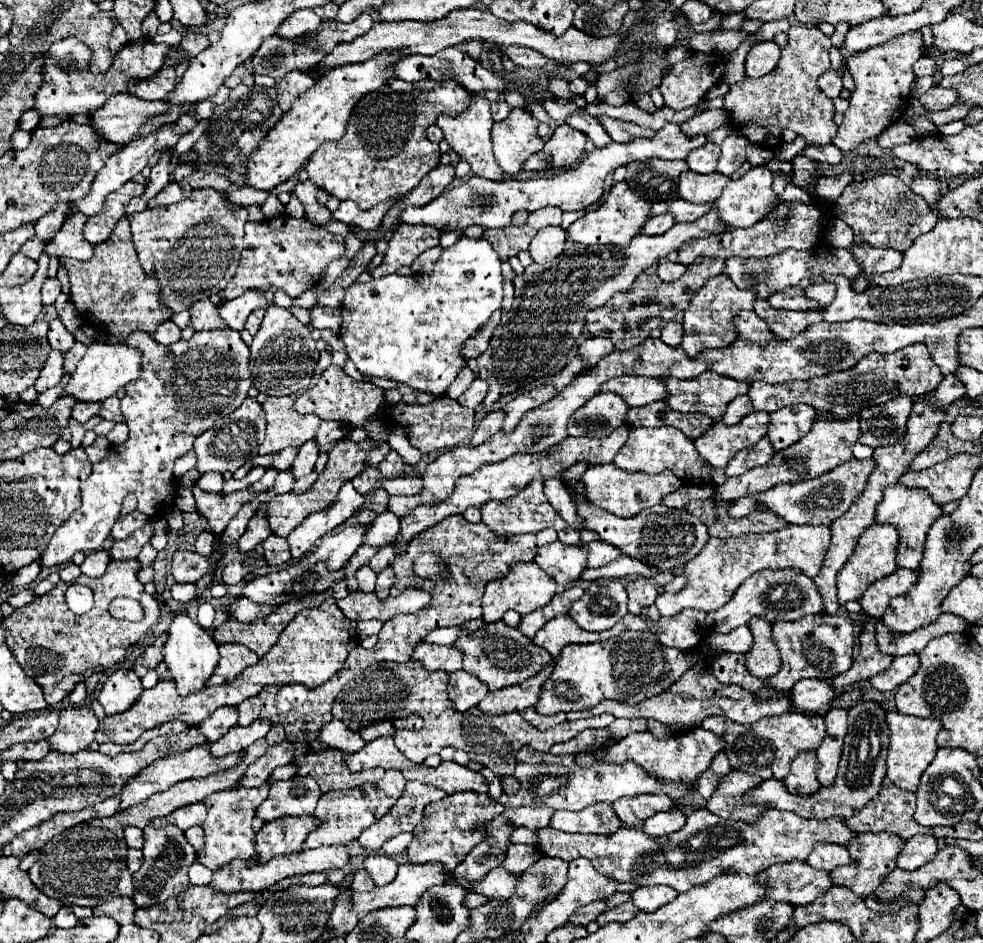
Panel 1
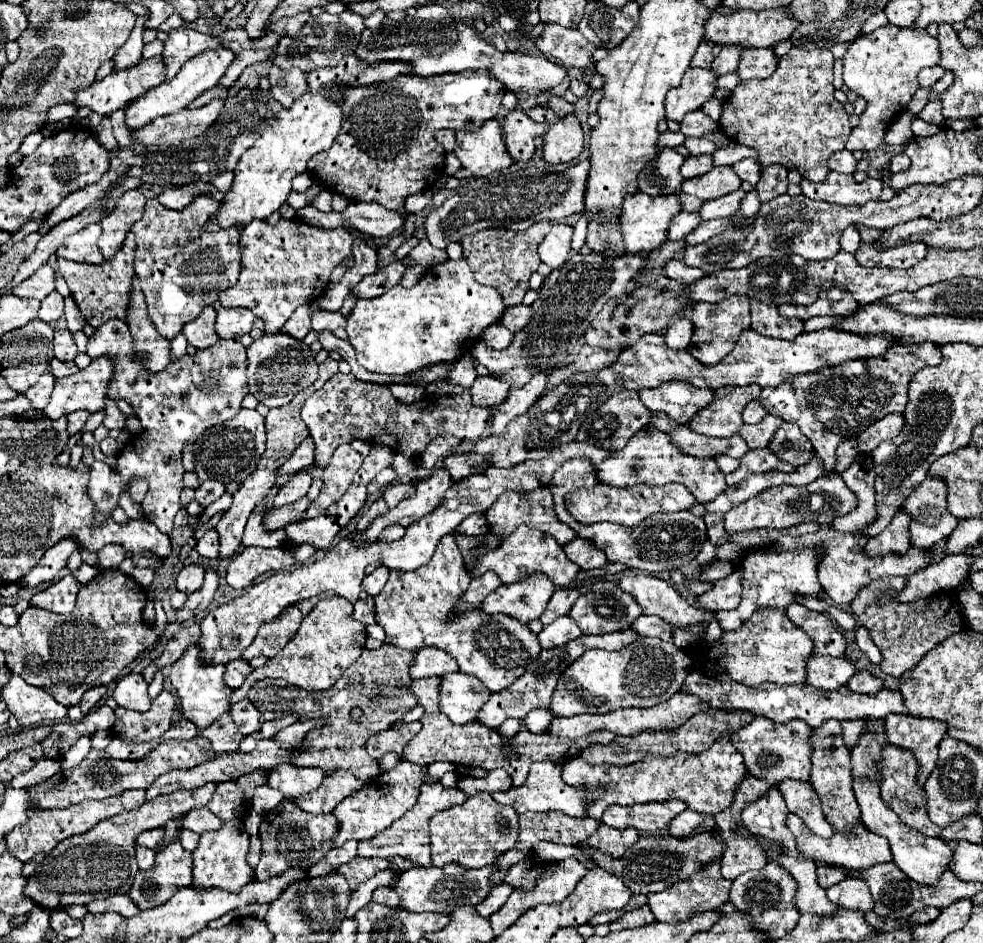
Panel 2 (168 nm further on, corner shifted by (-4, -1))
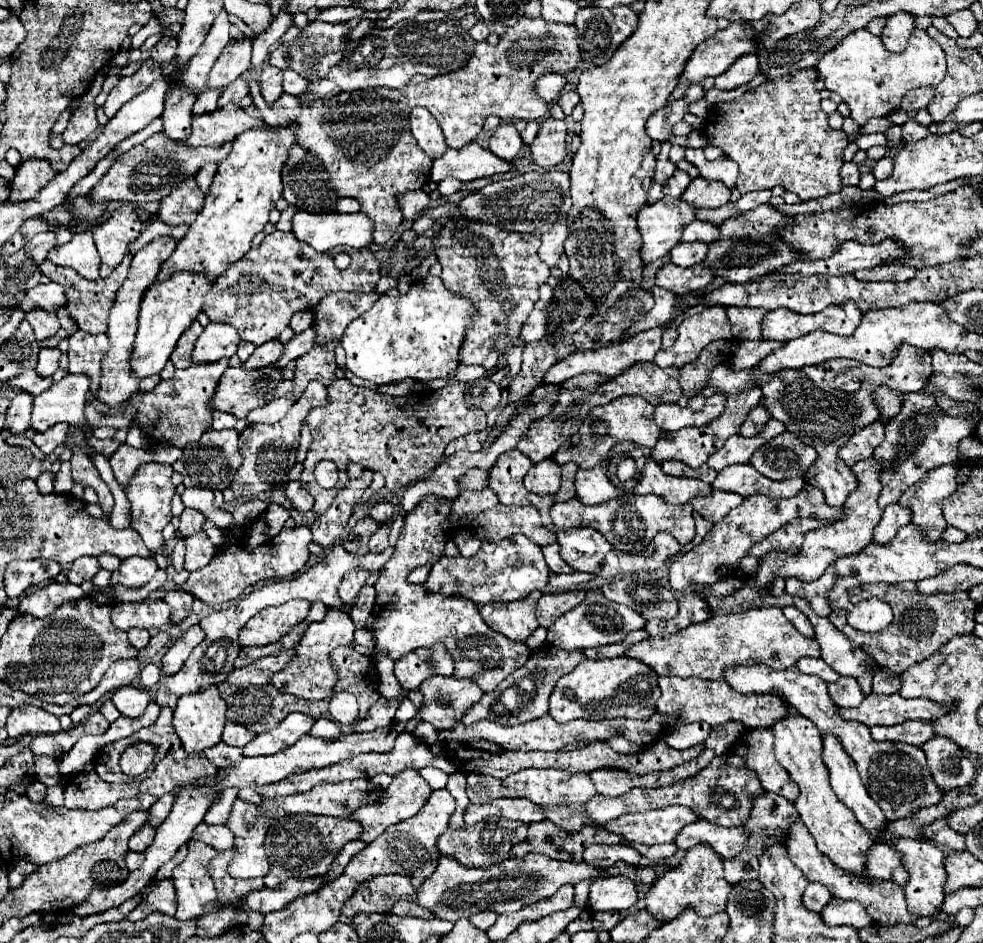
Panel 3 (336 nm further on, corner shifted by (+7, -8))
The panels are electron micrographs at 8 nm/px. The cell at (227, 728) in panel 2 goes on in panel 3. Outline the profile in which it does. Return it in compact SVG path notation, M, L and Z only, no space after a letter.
M220 742L218 746L212 746L210 750L204 750L206 758L218 766L218 768L228 768L228 766L234 766L238 764L244 754L242 754L242 748L234 748L234 746L226 746L224 742Z

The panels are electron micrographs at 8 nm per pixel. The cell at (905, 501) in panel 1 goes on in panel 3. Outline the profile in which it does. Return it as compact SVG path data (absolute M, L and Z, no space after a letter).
M958 462L928 470L926 476L910 486L898 500L898 504L912 510L912 522L924 526L934 542L942 540L942 528L946 528L942 502L956 490L956 476Z

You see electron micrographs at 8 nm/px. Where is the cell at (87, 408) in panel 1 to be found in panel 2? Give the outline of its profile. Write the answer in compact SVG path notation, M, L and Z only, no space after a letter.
M73 411L73 413L69 413L67 415L67 419L69 419L69 433L79 433L79 431L83 431L83 427L85 427L85 421L87 421L87 417L89 417L91 413L89 411Z

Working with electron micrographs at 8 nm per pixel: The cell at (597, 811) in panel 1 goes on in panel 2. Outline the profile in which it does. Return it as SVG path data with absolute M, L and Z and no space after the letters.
M605 823L599 825L599 829L589 837L589 845L597 847L599 851L605 851L609 855L621 857L627 847L631 847L639 839L639 831L633 827L627 829L613 829Z

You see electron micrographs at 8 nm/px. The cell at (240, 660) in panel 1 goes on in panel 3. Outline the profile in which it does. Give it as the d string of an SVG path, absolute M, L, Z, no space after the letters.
M280 650L278 654L260 658L258 662L254 662L254 664L250 664L246 668L230 672L230 676L226 678L226 682L222 686L218 686L220 696L228 698L232 692L236 692L240 688L254 686L254 684L260 684L260 686L268 684L272 680L272 676L276 672L280 672L292 660L294 654L296 654L294 650Z

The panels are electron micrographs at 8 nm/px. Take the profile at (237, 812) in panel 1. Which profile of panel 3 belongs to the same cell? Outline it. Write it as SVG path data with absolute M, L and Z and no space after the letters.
M188 842L188 846L188 858L172 874L172 882L178 896L178 920L200 918L204 906L216 900L214 884L206 874L206 862L214 858L216 850L212 846L206 846L204 842Z

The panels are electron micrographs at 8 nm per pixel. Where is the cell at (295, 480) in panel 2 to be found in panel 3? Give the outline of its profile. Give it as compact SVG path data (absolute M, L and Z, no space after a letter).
M270 504L270 508L266 510L266 514L264 514L264 522L266 522L266 526L268 526L268 530L266 530L266 536L268 538L274 538L280 530L282 530L282 526L284 526L284 522L290 518L290 512L286 510L286 508L282 508L282 506L278 506L278 504Z

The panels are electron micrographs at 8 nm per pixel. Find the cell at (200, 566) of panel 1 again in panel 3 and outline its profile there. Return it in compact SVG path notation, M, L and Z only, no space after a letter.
M172 590L172 592L166 592L164 602L166 602L168 608L170 608L170 622L172 622L172 624L180 624L182 620L186 620L186 618L190 616L194 598L192 598L192 594Z

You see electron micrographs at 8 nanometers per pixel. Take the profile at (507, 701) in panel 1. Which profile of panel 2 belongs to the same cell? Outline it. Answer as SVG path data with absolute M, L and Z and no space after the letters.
M619 631L619 633L605 633L605 635L581 635L561 647L553 647L553 649L545 649L541 651L541 655L535 659L535 663L531 663L529 671L525 671L525 675L521 675L521 679L517 679L517 683L511 683L505 691L493 693L489 697L489 701L481 707L477 719L487 725L497 729L505 719L517 717L523 719L531 709L549 709L551 703L551 695L553 695L553 687L557 683L557 677L561 675L561 671L565 671L565 667L569 667L571 659L581 657L587 649L607 649L607 651L619 651L621 647L629 645L633 639L637 637L635 631Z

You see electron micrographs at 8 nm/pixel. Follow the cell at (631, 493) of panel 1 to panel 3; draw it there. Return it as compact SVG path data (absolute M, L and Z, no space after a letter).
M652 494L634 496L632 502L624 502L622 498L612 498L598 506L582 506L582 502L572 498L568 502L556 504L552 508L550 516L552 516L554 526L562 528L562 530L590 526L590 528L598 530L614 548L618 548L622 552L642 552L658 532L672 534L678 542L682 542L682 546L690 544L696 534L690 506L666 506L666 502L662 502L662 498L652 496Z

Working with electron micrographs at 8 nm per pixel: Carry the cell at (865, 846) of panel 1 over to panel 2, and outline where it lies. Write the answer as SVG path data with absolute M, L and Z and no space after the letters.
M847 875L841 883L833 885L827 889L829 901L833 901L839 907L849 907L849 909L859 909L859 911L871 911L873 909L873 897L869 893L869 887L865 881L855 875Z

